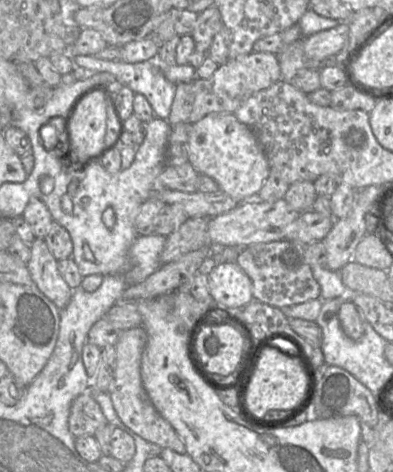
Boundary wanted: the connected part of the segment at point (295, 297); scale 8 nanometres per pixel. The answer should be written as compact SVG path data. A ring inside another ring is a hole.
M283 239L240 249L236 263L252 282L253 301L283 309L320 298L320 286L305 260L305 246L297 241Z

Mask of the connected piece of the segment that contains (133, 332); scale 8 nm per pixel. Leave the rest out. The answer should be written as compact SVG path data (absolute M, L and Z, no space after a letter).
M141 326L125 330L115 344L116 359L113 381L108 391L119 419L134 433L161 448L186 454L186 447L174 428L159 414L148 397L141 379L141 358L147 342L147 333Z

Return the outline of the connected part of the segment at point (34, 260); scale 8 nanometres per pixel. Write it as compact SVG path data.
M35 238L30 248L27 268L34 284L59 310L64 309L70 302L72 289L59 273L58 260L43 239Z

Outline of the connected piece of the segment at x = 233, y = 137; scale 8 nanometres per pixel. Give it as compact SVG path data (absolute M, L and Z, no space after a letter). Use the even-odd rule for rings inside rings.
M227 112L210 113L191 125L188 133L188 162L200 175L214 179L220 191L232 197L238 204L256 199L269 175L268 161L253 132L233 113Z

